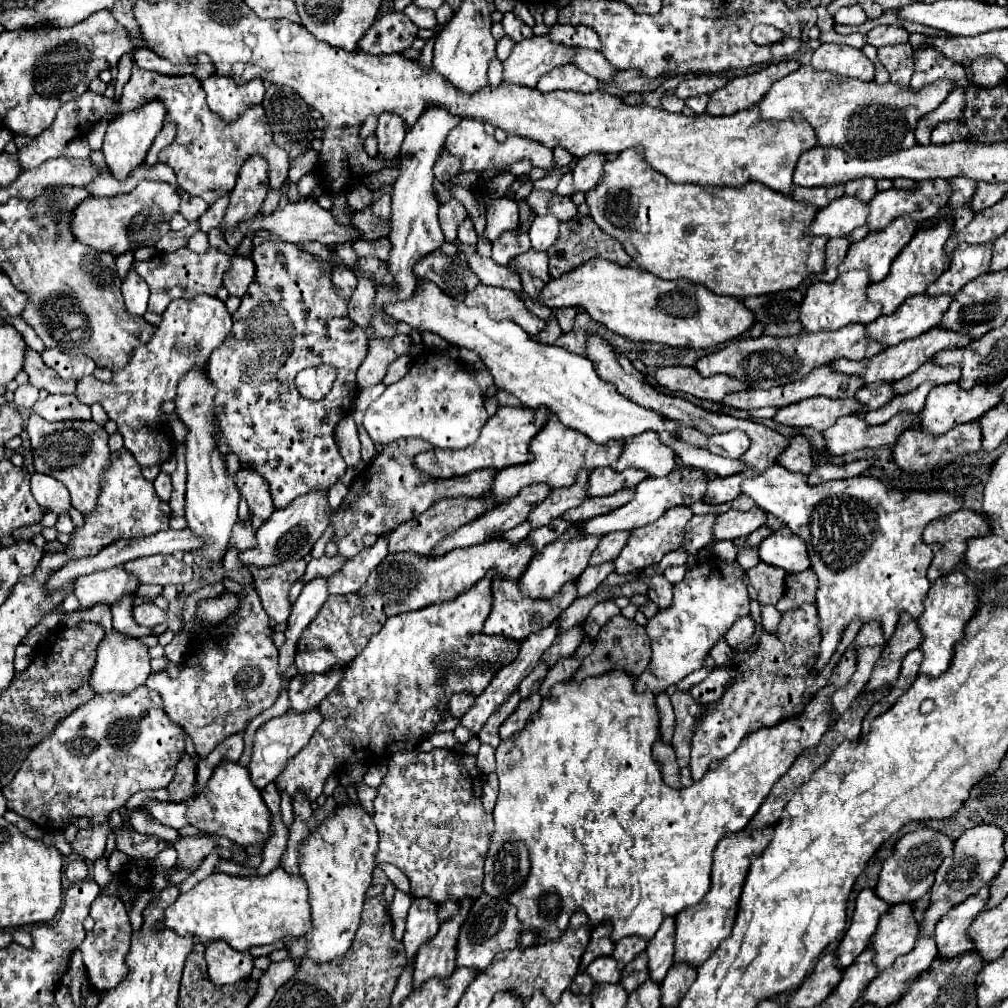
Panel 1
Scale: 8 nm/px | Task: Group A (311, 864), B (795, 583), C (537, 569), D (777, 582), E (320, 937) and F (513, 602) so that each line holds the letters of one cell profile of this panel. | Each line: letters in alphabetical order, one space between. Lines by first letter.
A E
B
C
D
F

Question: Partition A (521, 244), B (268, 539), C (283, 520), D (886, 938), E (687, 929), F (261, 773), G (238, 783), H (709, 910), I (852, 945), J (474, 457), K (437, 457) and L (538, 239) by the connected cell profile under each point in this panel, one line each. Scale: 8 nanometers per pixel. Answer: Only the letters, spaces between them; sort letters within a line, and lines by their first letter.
A
B C
D
E H
F
G
I
J K
L

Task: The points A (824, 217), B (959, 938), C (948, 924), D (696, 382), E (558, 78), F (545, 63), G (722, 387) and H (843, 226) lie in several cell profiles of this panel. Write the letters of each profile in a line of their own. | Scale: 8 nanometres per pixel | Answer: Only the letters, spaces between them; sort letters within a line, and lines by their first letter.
A H
B C
D G
E
F

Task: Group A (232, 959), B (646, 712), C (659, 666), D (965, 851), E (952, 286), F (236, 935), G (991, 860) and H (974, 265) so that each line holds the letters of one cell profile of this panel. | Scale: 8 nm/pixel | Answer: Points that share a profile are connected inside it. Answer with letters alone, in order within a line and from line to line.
A
B
C
D G
E H
F

